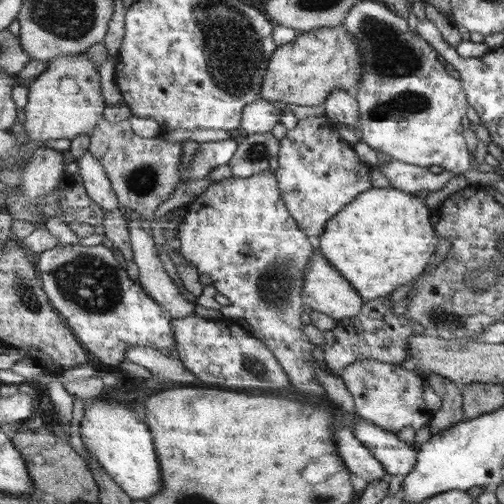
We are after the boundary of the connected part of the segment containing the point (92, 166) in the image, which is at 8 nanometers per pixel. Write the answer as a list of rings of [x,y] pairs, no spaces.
[[[89,150],[77,159],[77,162],[80,166],[79,174],[84,179],[90,197],[106,212],[122,209],[119,197],[101,161]]]

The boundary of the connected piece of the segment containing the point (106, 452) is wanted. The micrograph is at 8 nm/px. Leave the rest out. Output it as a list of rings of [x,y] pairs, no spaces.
[[[96,399],[85,410],[84,419],[80,422],[80,437],[84,446],[92,456],[100,461],[101,466],[108,470],[109,476],[123,488],[133,500],[147,501],[159,494],[164,487],[164,482],[159,472],[159,460],[157,460],[156,445],[153,444],[152,430],[147,424],[139,420],[137,412],[130,404],[124,404],[112,400]]]

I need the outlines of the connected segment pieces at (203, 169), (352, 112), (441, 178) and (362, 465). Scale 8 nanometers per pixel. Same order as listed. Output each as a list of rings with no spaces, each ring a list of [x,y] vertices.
[[[235,138],[216,142],[202,142],[200,151],[186,172],[181,173],[182,181],[188,178],[207,178],[211,171],[232,162],[240,145]]]
[[[338,88],[325,101],[326,116],[332,122],[345,124],[348,127],[360,129],[361,109],[355,93]]]
[[[394,160],[381,165],[379,170],[389,179],[389,185],[403,192],[419,193],[421,190],[435,192],[447,186],[447,182],[454,177],[453,172],[443,170],[433,173],[429,167],[420,167],[416,164],[407,164],[401,160]]]
[[[336,428],[335,439],[340,457],[353,474],[361,477],[367,484],[381,480],[388,472],[385,467],[365,447],[351,428]]]

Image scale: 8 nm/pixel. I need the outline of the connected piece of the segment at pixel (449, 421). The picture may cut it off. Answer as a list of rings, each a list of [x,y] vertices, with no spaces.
[[[439,374],[423,375],[423,377],[426,384],[443,399],[442,409],[434,411],[433,420],[430,422],[433,435],[455,428],[458,422],[465,420],[464,396],[461,387]]]

